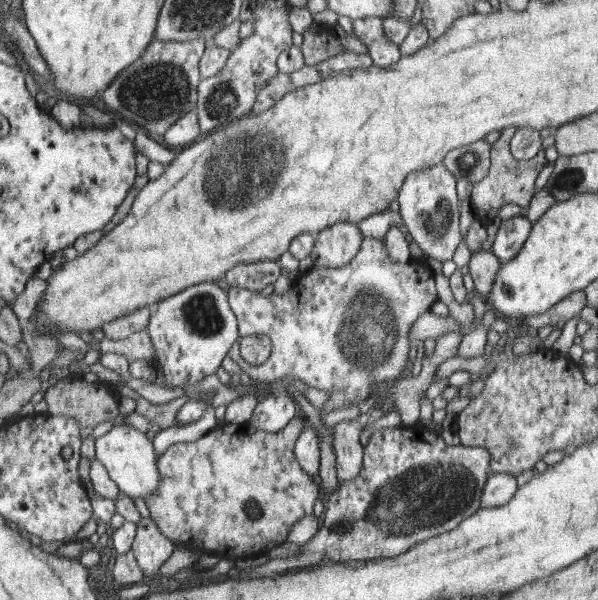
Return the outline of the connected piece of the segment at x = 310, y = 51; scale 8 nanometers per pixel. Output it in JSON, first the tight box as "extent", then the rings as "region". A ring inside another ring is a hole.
{"extent":[300,23,345,67],"region":[[[314,23],[303,32],[303,45],[300,47],[304,65],[313,67],[345,52],[339,43],[336,32],[331,27]]]}

